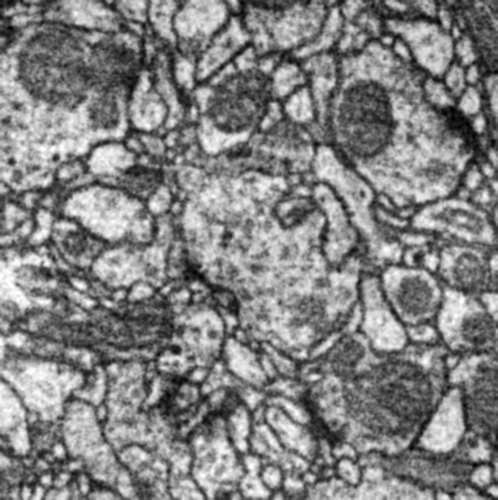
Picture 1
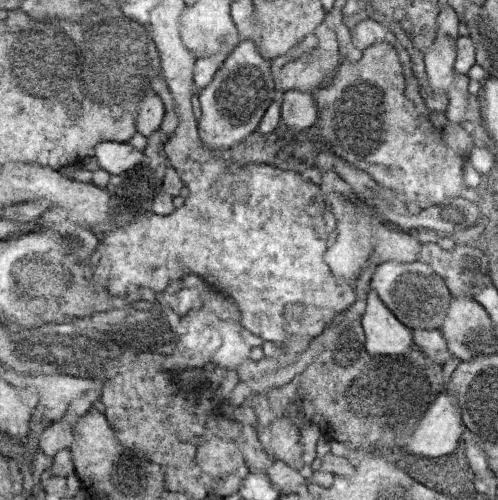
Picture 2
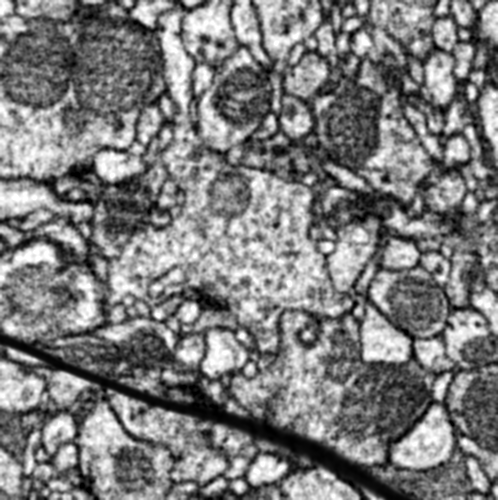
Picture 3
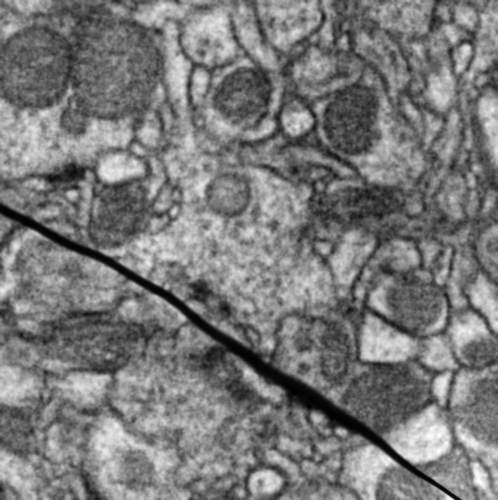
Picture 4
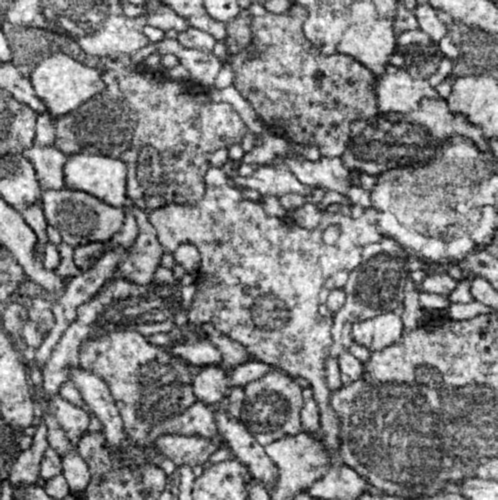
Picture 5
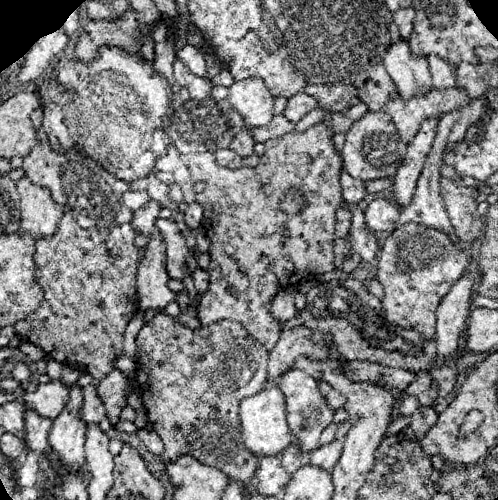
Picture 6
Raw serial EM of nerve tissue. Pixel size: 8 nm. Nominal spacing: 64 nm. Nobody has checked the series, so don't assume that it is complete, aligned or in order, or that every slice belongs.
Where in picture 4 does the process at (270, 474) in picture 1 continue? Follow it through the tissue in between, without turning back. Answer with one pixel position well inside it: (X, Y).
(314, 472)

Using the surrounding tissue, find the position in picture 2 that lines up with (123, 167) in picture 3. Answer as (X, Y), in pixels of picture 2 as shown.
(126, 158)

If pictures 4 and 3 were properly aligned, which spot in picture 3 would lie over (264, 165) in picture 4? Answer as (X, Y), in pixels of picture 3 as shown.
(264, 167)

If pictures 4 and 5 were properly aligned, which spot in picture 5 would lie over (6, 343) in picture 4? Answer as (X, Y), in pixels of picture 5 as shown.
(488, 132)

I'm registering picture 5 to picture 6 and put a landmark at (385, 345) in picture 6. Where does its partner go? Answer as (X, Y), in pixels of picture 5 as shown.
(98, 318)

